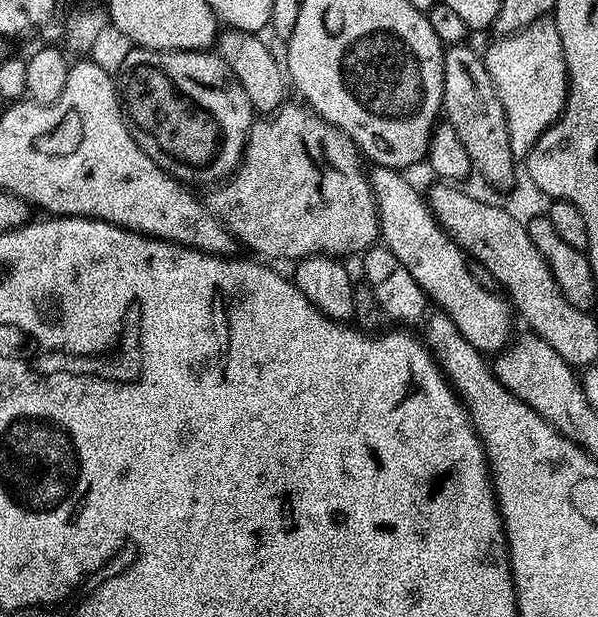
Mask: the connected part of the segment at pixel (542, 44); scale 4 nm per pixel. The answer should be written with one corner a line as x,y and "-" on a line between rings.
549,16
535,20
530,26
523,28
519,32
498,37
493,41
497,42
491,43
489,46
489,51
484,51
483,54
485,59
485,67
491,76
491,80
495,84
497,95
503,104
503,112
507,116
507,132
509,133
509,139
511,140
511,152
513,153
513,157
517,160
523,160
531,152
531,148
535,144
535,140
539,140
539,136
543,136
543,132
547,132
547,128
551,128
551,124
556,122
557,119
561,117
561,109
565,106
565,95
569,93
569,73
565,71
563,44
559,44
559,32
557,31
557,25
553,23
552,17

